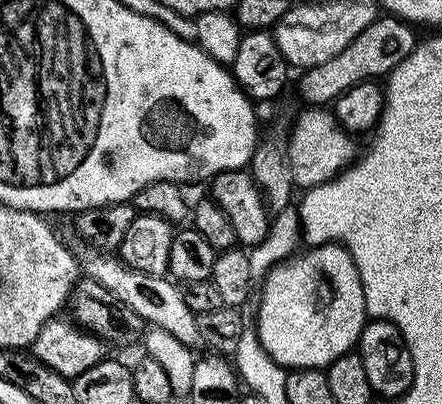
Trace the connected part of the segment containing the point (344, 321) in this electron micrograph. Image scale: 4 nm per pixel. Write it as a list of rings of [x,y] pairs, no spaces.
[[[316,244],[306,250],[308,252],[304,256],[295,254],[290,259],[275,264],[269,272],[271,285],[263,289],[260,287],[257,292],[259,309],[255,312],[253,331],[263,349],[284,370],[296,368],[326,370],[334,360],[341,358],[358,345],[359,335],[362,334],[369,319],[361,274],[357,274],[357,266],[349,250],[342,244]]]

